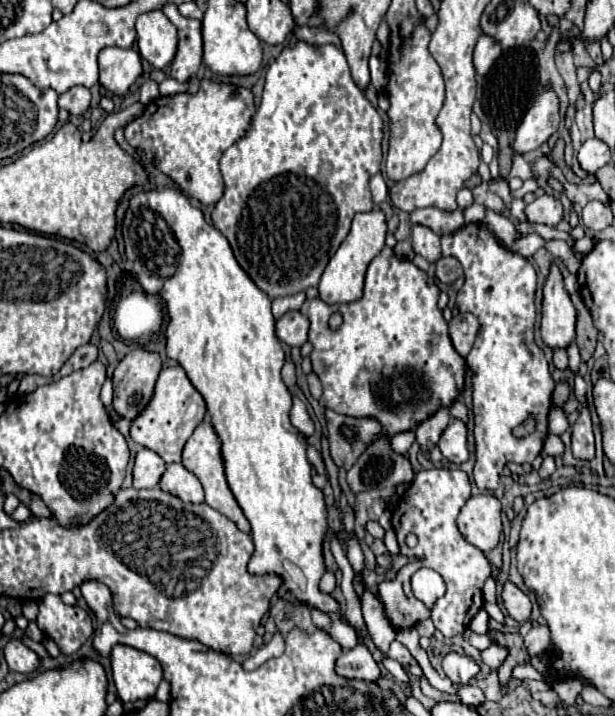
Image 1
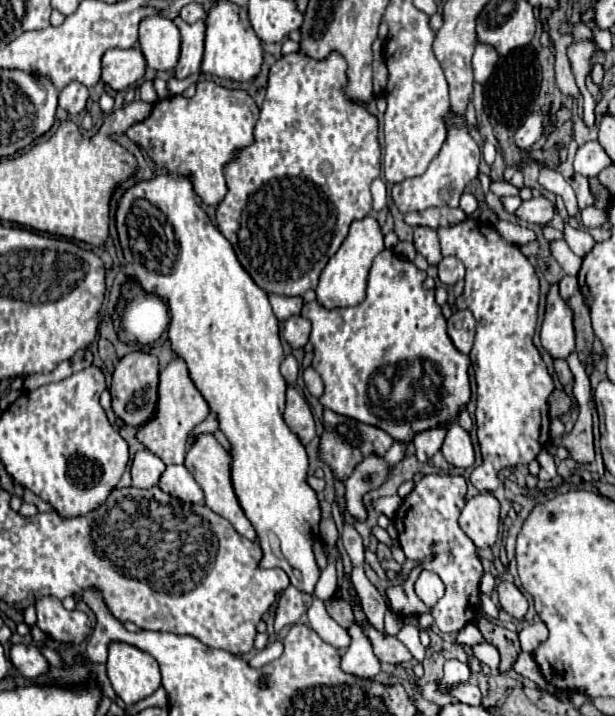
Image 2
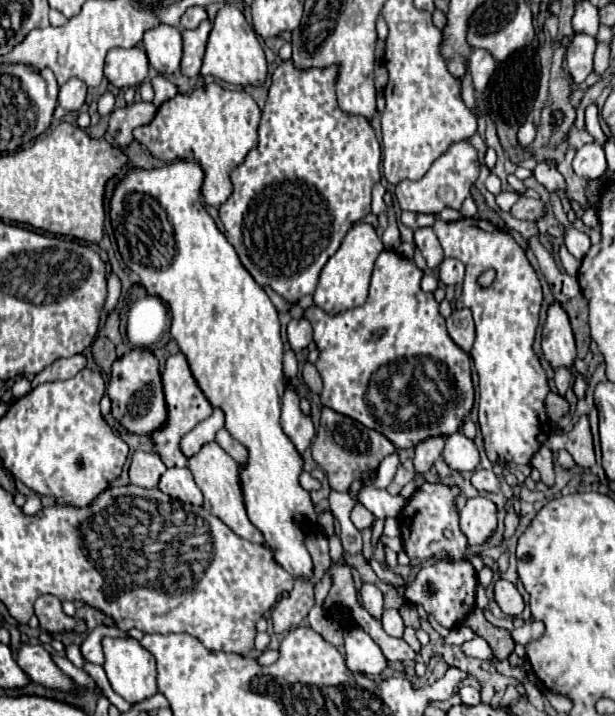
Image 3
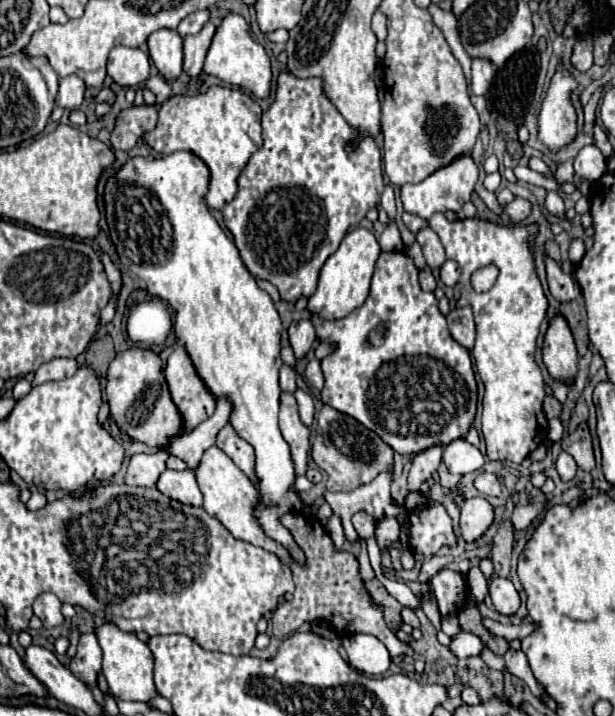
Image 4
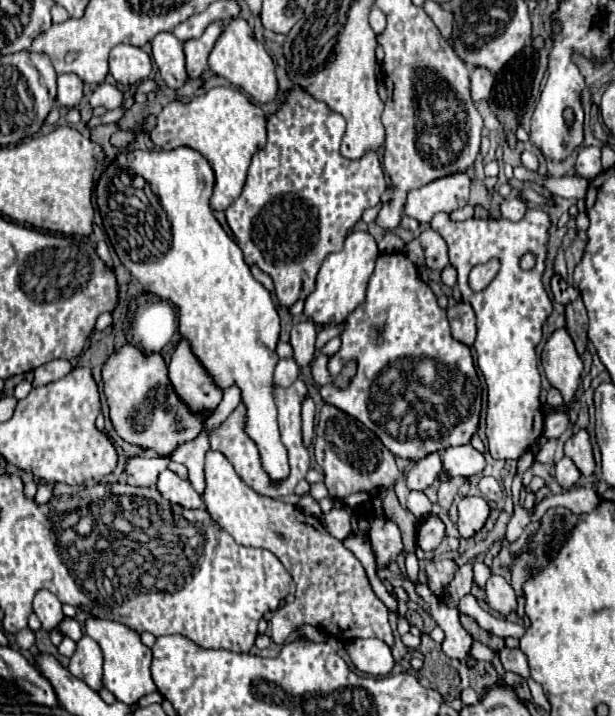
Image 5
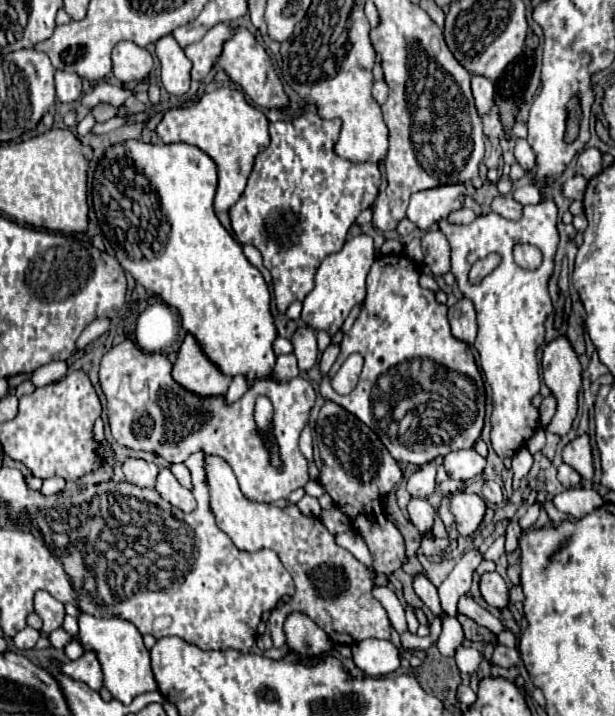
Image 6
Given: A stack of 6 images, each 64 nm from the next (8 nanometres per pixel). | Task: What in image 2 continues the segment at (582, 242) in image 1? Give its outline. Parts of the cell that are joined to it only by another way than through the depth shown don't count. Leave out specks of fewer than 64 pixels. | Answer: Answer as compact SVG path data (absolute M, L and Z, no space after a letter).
M564 222L564 240L568 242L570 250L580 258L586 256L594 246L594 238L586 230L572 228L568 222Z

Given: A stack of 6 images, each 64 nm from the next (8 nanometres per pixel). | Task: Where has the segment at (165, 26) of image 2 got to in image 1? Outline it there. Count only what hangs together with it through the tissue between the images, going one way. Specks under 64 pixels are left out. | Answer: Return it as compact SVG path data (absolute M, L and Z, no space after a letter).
M152 10L150 14L142 14L136 22L136 32L138 50L152 68L164 70L172 64L178 48L178 30L164 12Z

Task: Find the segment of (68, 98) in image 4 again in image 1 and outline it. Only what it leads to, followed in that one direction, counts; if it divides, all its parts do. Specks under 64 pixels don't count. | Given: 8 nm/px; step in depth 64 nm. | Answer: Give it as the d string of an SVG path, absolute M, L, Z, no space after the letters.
M72 86L70 90L66 90L60 96L58 106L64 108L64 110L68 110L74 116L84 114L90 108L90 90L84 88L84 86Z

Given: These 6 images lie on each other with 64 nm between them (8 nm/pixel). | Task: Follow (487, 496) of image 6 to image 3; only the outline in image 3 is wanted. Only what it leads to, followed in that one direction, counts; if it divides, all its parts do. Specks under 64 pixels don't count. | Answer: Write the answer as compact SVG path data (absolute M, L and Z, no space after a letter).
M488 469L475 470L471 477L471 483L480 493L498 492L500 489L499 479L492 470Z

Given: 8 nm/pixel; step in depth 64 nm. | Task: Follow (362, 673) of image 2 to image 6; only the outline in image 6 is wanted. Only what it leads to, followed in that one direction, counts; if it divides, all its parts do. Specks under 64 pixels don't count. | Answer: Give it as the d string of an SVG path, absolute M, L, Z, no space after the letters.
M362 640L352 646L354 664L370 676L386 676L400 666L398 648L392 640Z

